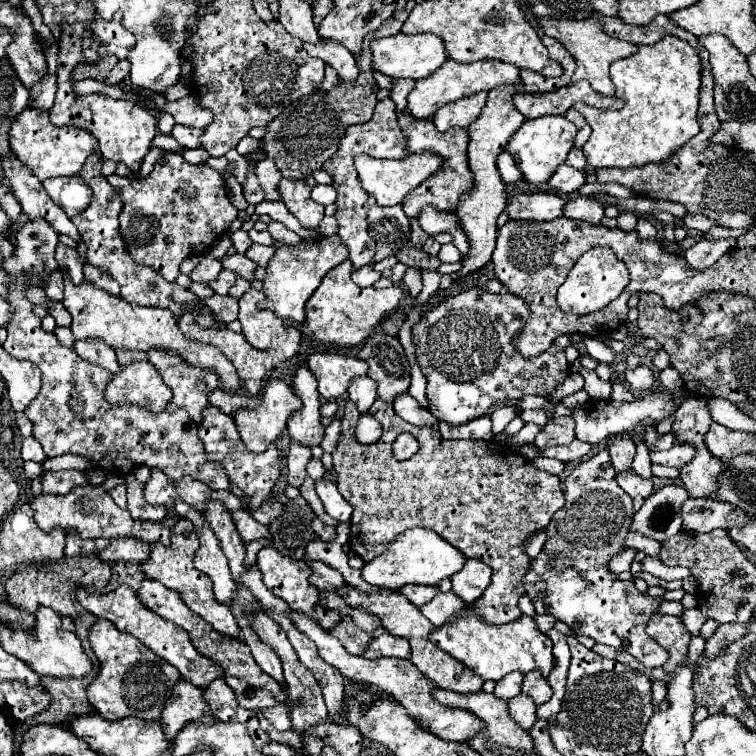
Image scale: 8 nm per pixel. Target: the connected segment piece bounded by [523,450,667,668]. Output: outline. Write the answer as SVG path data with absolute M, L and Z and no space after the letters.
M603 450L603 452L595 454L593 458L581 462L565 478L563 484L565 484L565 492L563 492L565 506L561 510L557 510L555 516L551 518L549 526L545 528L547 542L545 542L543 550L539 552L539 556L535 560L531 560L529 570L523 576L523 586L535 606L535 612L551 614L557 620L563 620L565 624L569 624L569 628L573 632L591 636L591 638L595 638L595 642L609 644L615 648L623 646L623 650L633 654L647 668L663 666L667 662L667 650L663 646L655 644L655 640L651 640L651 636L647 636L645 626L647 626L647 620L659 610L659 606L665 600L651 598L651 596L639 592L635 588L635 582L619 580L617 574L609 570L609 562L625 550L623 536L627 536L627 532L631 530L629 524L633 522L633 516L635 516L631 496L627 496L627 492L623 492L619 488L619 484L615 482L615 472L611 466L609 452Z

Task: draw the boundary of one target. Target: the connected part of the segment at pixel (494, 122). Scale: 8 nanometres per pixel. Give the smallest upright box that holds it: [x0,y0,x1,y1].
[455,84,523,278]

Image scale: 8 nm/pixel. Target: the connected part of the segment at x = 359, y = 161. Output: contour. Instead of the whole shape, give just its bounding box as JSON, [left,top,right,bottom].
[355,152,441,206]

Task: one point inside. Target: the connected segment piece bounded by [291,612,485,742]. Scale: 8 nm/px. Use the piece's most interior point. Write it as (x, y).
(399, 678)

